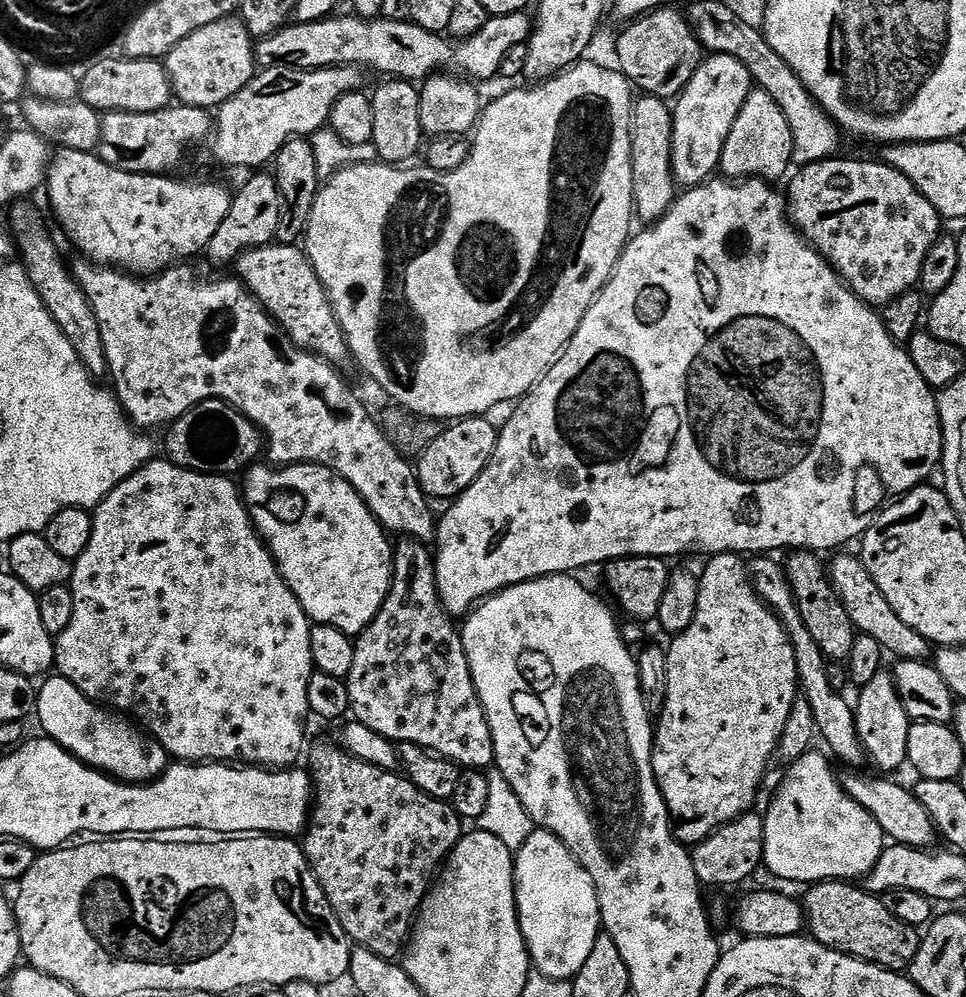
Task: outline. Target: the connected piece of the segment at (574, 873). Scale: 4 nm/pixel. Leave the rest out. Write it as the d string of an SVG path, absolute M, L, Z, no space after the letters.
M536 828L526 838L525 844L514 852L514 860L518 865L516 912L520 915L520 929L531 963L535 971L544 976L571 981L578 974L578 970L586 966L586 958L590 958L590 950L594 950L594 942L602 934L598 894L594 882L565 844L545 828Z

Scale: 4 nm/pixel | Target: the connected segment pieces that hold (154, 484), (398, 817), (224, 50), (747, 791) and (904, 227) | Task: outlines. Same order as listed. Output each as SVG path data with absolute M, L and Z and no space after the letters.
M153 458L144 467L139 468L130 478L126 478L111 494L99 504L95 509L92 518L92 533L90 534L90 546L78 557L72 565L72 578L70 587L74 594L74 619L70 621L70 626L61 636L55 637L56 641L56 663L55 671L64 676L82 692L95 701L100 706L107 706L120 714L127 714L133 721L139 722L146 729L147 735L157 740L168 752L169 757L176 762L235 762L240 766L259 766L269 770L288 770L292 764L305 751L304 748L304 719L309 719L308 699L306 690L308 682L312 677L314 665L312 662L312 651L310 650L310 634L313 625L304 612L304 607L298 602L296 595L288 589L288 583L280 577L280 572L276 568L276 563L272 560L272 555L268 552L268 545L260 539L260 533L252 524L252 515L248 513L248 505L242 492L236 489L235 479L209 474L204 470L193 470L190 468L179 468L167 458Z
M339 743L336 744L316 744L312 748L312 753L310 753L311 748L307 753L307 756L309 756L306 768L314 781L314 807L310 812L310 823L302 836L304 856L312 868L312 873L318 878L334 914L340 919L340 924L346 930L349 940L355 942L361 948L370 950L384 960L395 961L405 951L406 945L409 943L412 925L420 911L420 903L430 891L430 881L437 875L438 869L444 861L447 860L448 855L452 852L452 847L460 841L462 821L460 815L452 809L451 803L435 800L432 796L426 795L411 780L407 778L399 780L395 776L397 774L395 771L375 768L374 765L362 762L356 756L348 755Z
M235 15L226 16L182 38L182 42L168 52L166 67L168 80L179 103L192 108L216 110L255 78L258 69L254 38L243 20Z
M722 552L711 557L712 560L704 568L704 573L699 573L700 589L698 590L698 606L694 614L694 622L685 632L679 632L671 637L666 651L666 698L664 708L658 713L658 719L654 724L652 737L652 769L658 790L668 807L668 814L673 821L679 822L674 831L677 840L685 846L695 846L702 843L710 834L714 834L722 826L734 822L740 816L753 811L756 795L760 792L760 783L768 772L768 763L772 756L777 755L782 738L782 730L786 726L786 718L790 718L790 710L794 706L798 695L798 681L796 679L796 659L788 632L777 618L775 612L760 599L752 586L748 570L743 560L737 553Z
M833 158L831 160L820 160L817 164L805 164L799 169L800 173L796 177L791 177L792 185L786 191L786 212L790 217L797 232L801 233L805 240L835 268L840 275L841 280L851 288L855 296L859 296L866 304L873 306L887 306L890 301L897 300L903 292L911 292L920 283L920 275L922 274L922 266L926 262L926 258L930 254L932 247L936 245L936 241L942 235L940 223L942 217L937 212L936 207L926 199L922 193L916 189L914 182L910 182L910 178L906 178L897 168L883 162L875 164L872 160L840 160L841 158Z

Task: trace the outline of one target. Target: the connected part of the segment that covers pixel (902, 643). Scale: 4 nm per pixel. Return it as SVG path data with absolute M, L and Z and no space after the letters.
M859 555L838 557L833 564L830 564L830 579L832 589L836 591L836 596L842 602L846 614L850 614L850 622L855 626L859 635L875 638L884 647L885 653L896 660L927 661L929 659L929 641L922 638L918 630L910 630L910 626L906 626L906 622L902 622L902 618L894 614L890 602L886 602L882 590L878 590L878 582L870 578Z

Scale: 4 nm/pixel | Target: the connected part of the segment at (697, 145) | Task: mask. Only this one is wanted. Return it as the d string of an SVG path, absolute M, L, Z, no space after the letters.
M712 54L701 59L700 67L675 101L672 113L672 169L677 185L685 189L695 188L719 169L722 146L726 146L726 138L730 138L730 130L734 130L734 122L753 90L754 81L750 70L746 70L738 58Z

